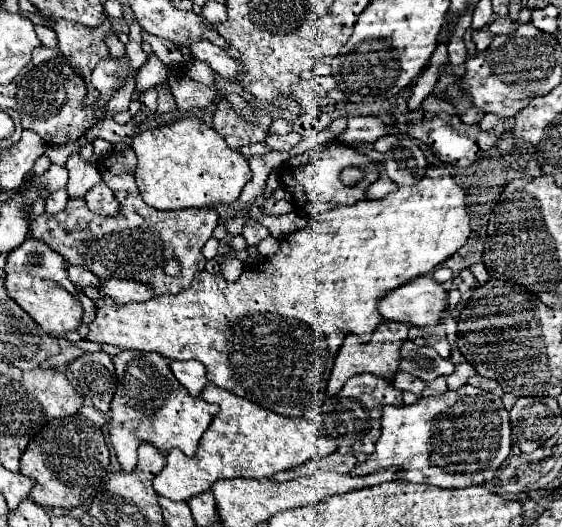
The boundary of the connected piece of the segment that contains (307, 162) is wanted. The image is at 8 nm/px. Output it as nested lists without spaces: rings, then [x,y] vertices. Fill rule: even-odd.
[[[325,141],[323,145],[309,149],[301,155],[291,157],[283,167],[281,167],[281,181],[285,183],[287,189],[291,189],[297,211],[299,213],[321,213],[331,209],[333,205],[351,205],[359,199],[365,199],[365,189],[367,185],[371,185],[377,179],[377,167],[373,165],[371,157],[367,157],[365,153],[359,153],[353,147],[347,147],[339,141]],[[345,167],[359,167],[359,171],[363,173],[361,181],[353,187],[347,187],[341,183],[341,171]]]

